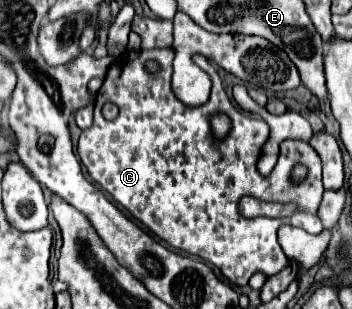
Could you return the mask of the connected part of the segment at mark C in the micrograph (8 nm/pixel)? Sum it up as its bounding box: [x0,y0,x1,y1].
[78,48,324,286]

